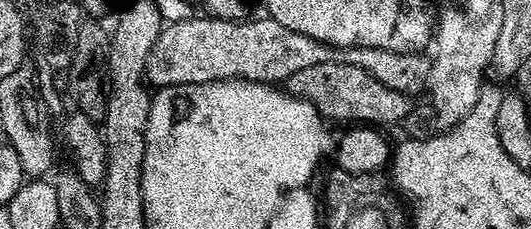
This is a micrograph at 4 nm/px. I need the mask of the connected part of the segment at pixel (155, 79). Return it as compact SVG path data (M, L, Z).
M182 17L177 22L162 26L145 59L143 74L154 88L186 87L192 83L213 83L216 79L244 79L281 85L299 73L299 69L311 69L311 65L324 63L355 65L371 73L388 88L410 97L416 96L415 93L422 94L428 86L431 61L422 52L369 46L332 47L303 33L295 33L295 29L287 29L287 25L279 25L279 21L268 17L250 18L248 21L200 18Z

